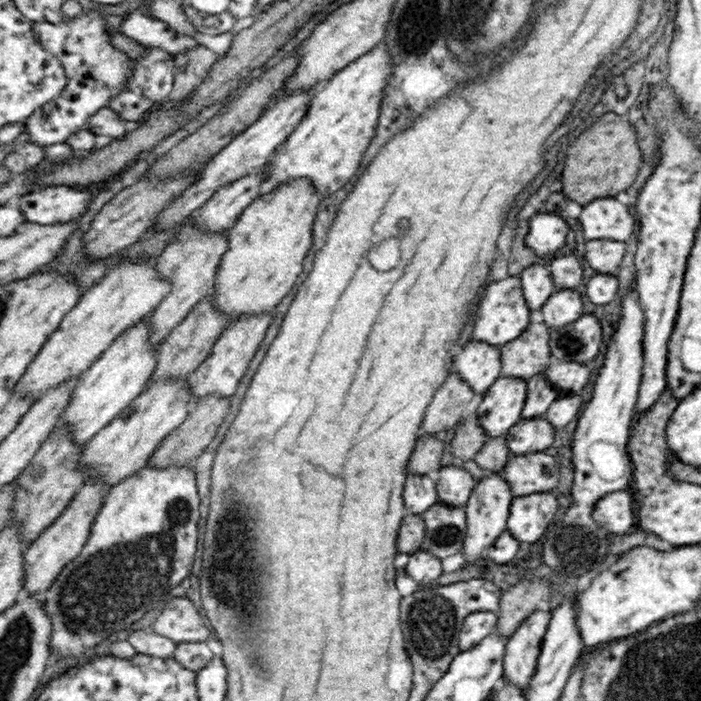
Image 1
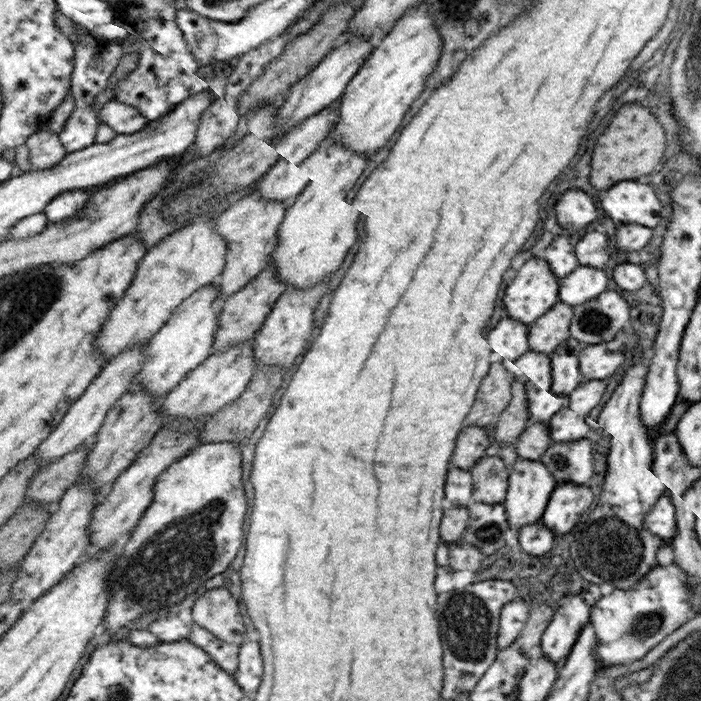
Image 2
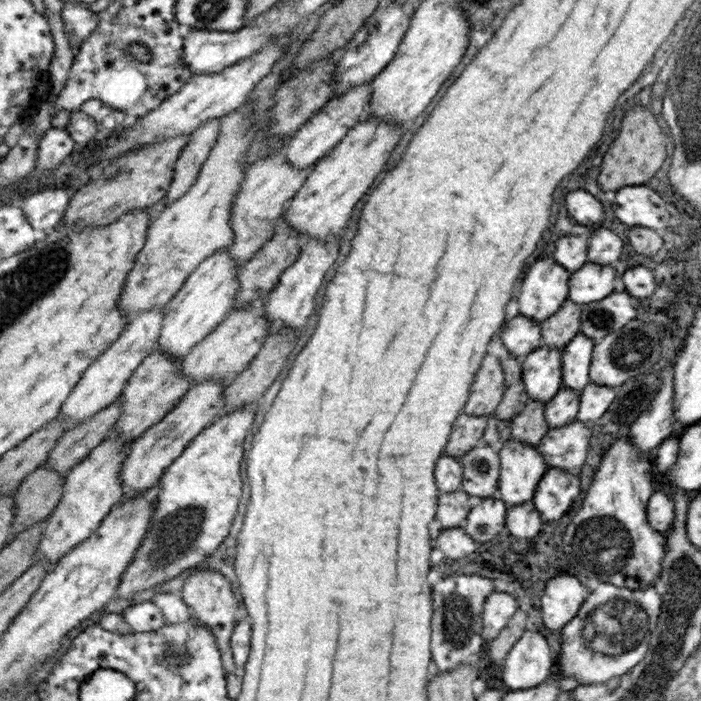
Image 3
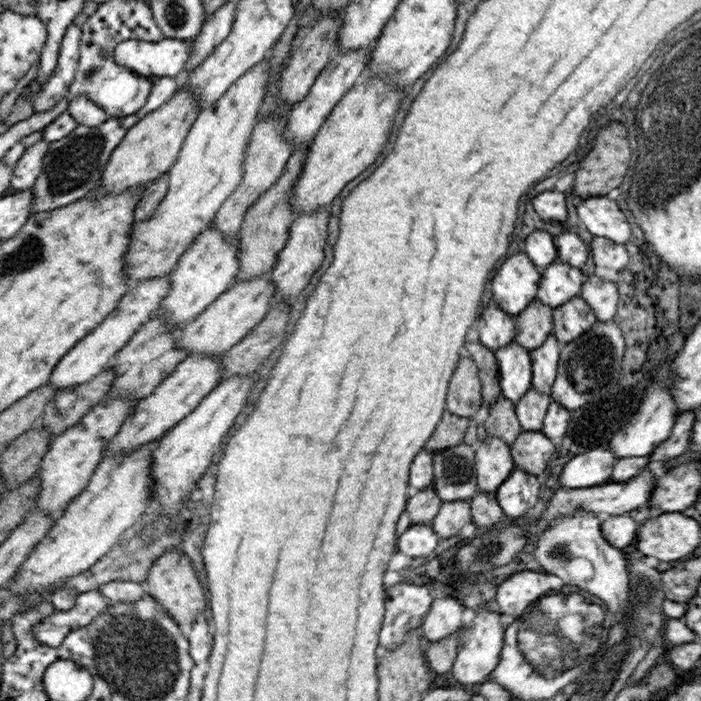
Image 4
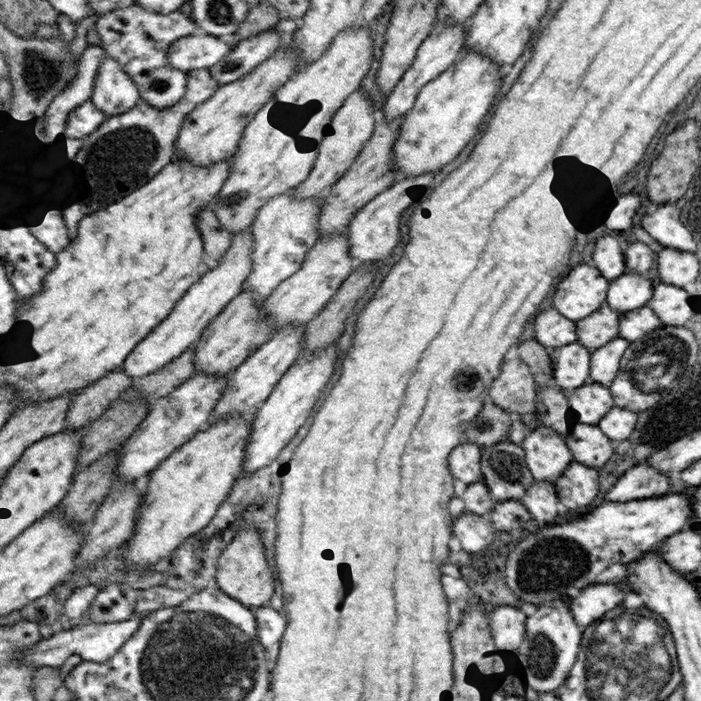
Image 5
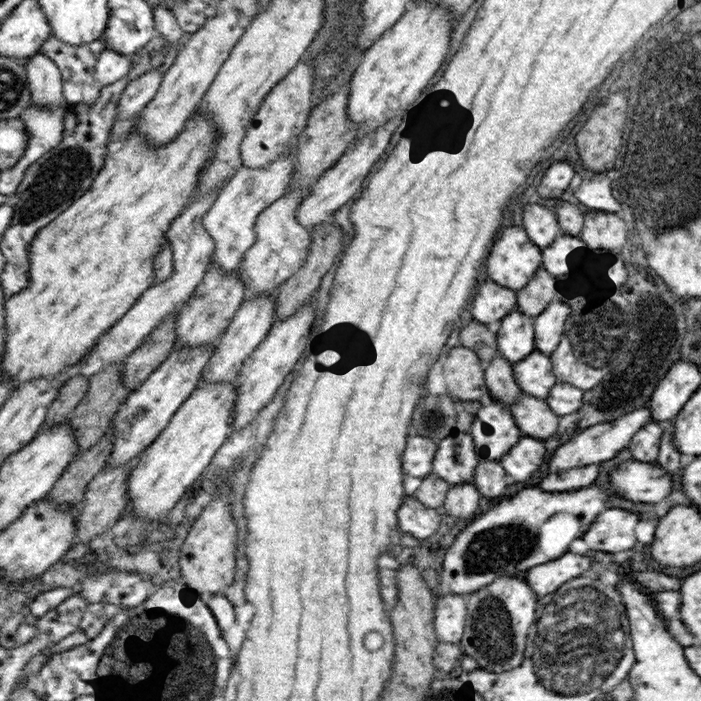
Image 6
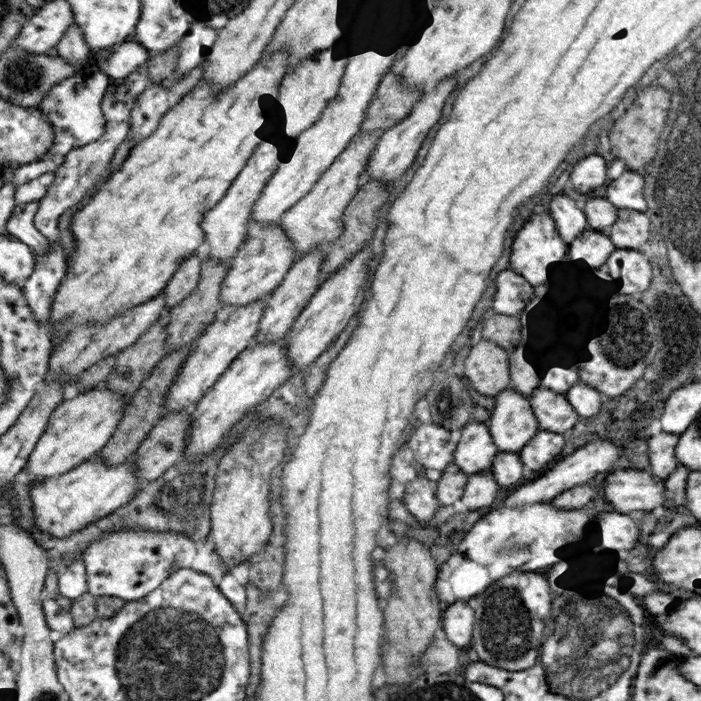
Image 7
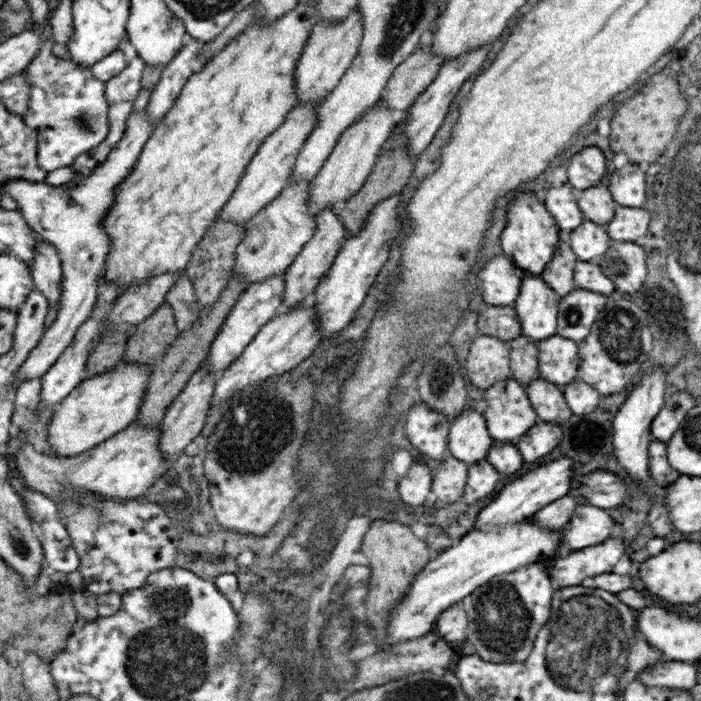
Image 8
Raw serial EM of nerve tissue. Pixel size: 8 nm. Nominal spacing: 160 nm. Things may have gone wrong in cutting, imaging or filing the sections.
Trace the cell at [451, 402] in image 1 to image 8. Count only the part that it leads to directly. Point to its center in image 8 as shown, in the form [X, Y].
[487, 362]

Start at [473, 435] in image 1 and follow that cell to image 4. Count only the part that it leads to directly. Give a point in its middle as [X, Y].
[486, 361]

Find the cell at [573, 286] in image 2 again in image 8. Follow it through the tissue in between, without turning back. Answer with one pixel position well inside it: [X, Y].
[589, 241]

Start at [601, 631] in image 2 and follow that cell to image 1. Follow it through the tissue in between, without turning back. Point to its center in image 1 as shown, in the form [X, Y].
[644, 586]

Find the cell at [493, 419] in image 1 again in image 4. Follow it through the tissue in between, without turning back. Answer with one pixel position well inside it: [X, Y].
[515, 362]

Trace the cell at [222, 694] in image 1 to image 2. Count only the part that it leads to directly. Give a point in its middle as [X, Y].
[250, 664]

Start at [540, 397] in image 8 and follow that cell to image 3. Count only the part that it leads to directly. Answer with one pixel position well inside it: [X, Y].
[566, 448]

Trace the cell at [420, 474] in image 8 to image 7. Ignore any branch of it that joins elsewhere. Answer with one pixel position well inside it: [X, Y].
[419, 499]

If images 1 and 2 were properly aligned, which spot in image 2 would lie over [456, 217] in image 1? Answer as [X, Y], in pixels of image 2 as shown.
[478, 203]

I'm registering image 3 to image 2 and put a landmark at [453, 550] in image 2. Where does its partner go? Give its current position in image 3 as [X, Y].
[445, 544]

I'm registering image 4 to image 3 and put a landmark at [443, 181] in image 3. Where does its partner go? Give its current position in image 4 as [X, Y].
[413, 180]

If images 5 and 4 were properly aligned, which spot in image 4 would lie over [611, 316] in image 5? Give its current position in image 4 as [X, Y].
[545, 301]

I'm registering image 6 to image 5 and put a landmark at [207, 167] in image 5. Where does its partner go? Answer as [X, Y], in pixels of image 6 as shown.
[142, 177]

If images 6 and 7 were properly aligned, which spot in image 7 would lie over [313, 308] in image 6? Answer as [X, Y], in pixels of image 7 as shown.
[340, 303]

